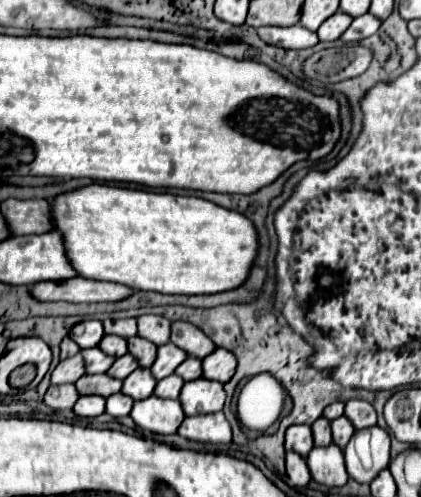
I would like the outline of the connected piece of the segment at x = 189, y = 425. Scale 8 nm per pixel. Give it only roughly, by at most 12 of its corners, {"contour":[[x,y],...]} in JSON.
{"contour":[[222,411],[186,417],[178,435],[228,445],[232,431]]}

